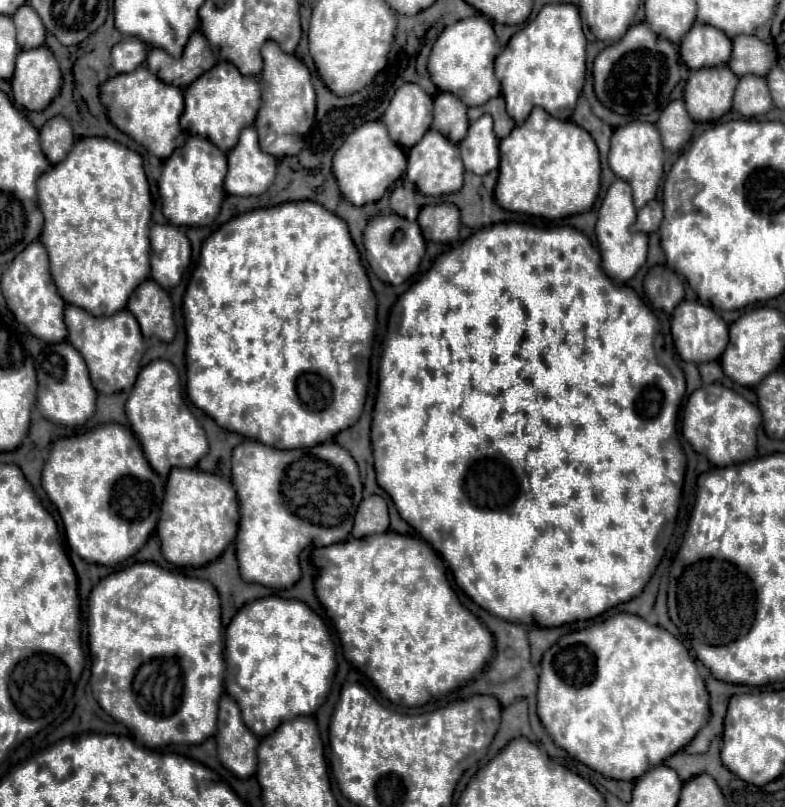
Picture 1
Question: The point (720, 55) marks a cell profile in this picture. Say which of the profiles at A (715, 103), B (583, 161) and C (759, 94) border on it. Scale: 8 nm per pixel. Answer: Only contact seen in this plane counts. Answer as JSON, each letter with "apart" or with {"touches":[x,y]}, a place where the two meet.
{"A":{"touches":[707,66]},"B":"apart","C":"apart"}

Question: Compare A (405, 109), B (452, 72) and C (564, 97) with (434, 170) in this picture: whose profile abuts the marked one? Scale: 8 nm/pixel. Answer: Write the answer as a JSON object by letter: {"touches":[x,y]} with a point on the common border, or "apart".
{"A":{"touches":[420,139]},"B":"apart","C":"apart"}

